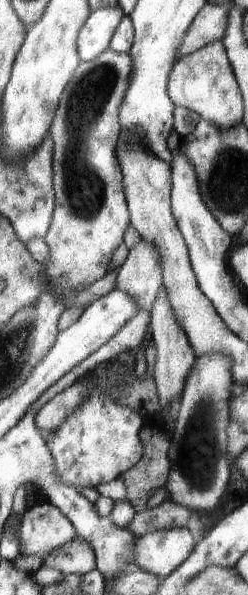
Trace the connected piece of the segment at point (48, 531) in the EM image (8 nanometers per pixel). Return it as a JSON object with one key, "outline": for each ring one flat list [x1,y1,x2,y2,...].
{"outline":[[42,503,27,511,22,518,20,529,22,538,22,556,45,559,54,549,69,543,71,539,79,539,75,524,55,504]]}

